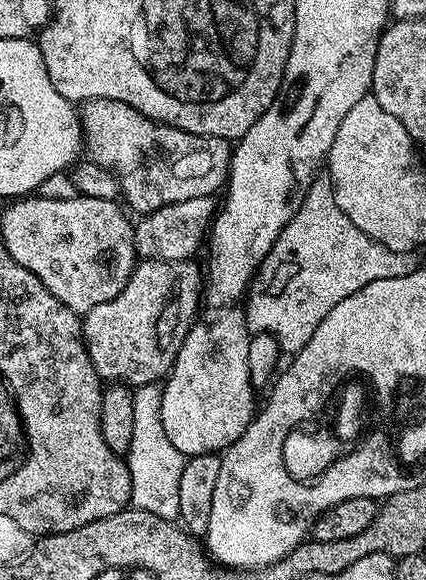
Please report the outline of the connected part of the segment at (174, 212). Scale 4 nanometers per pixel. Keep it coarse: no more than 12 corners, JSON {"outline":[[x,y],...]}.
{"outline":[[217,198],[182,199],[134,225],[137,254],[195,258],[207,242]]}

